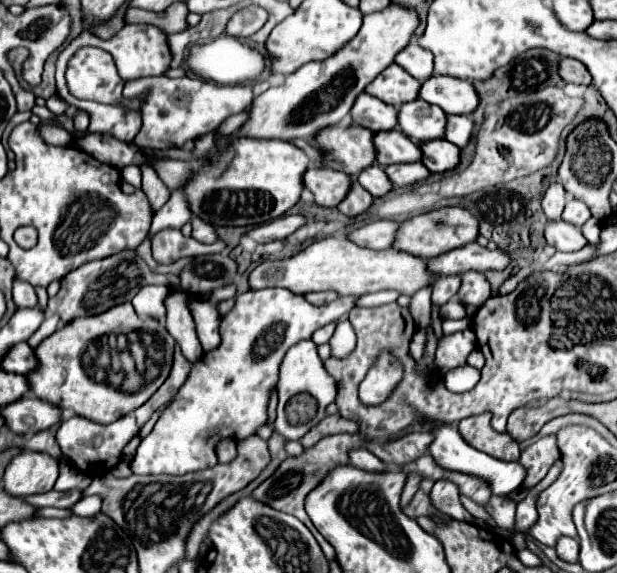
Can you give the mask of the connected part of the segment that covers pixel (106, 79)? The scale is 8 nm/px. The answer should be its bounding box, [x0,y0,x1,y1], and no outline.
[66,47,140,109]

